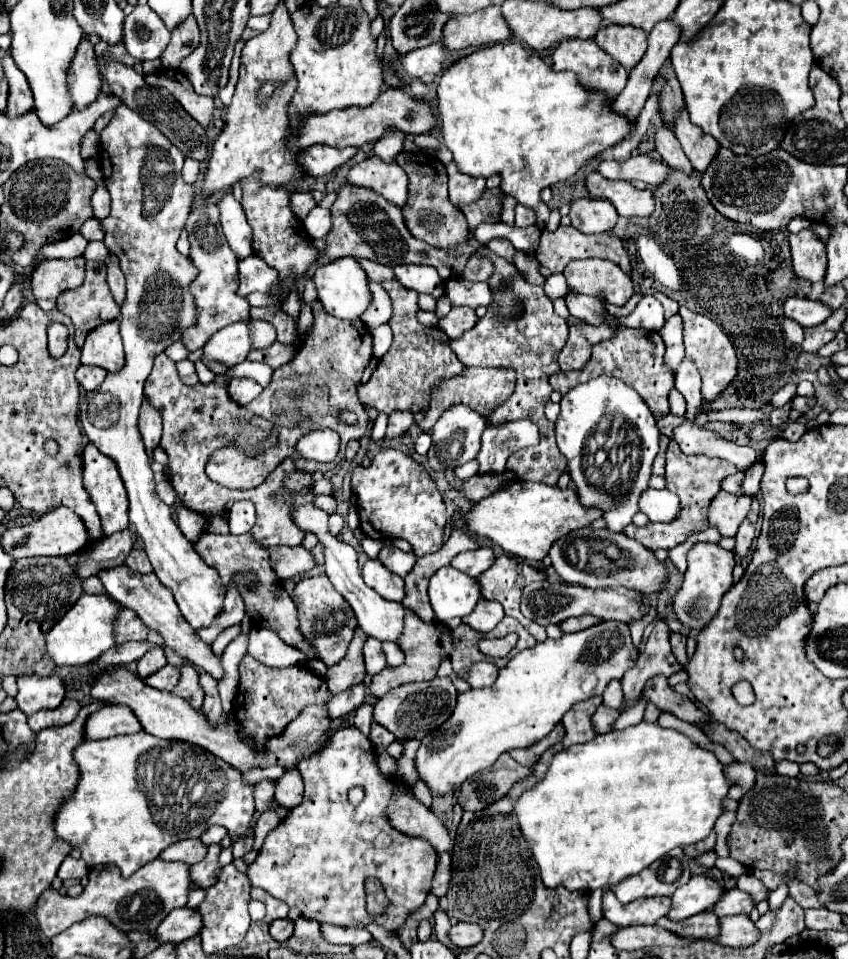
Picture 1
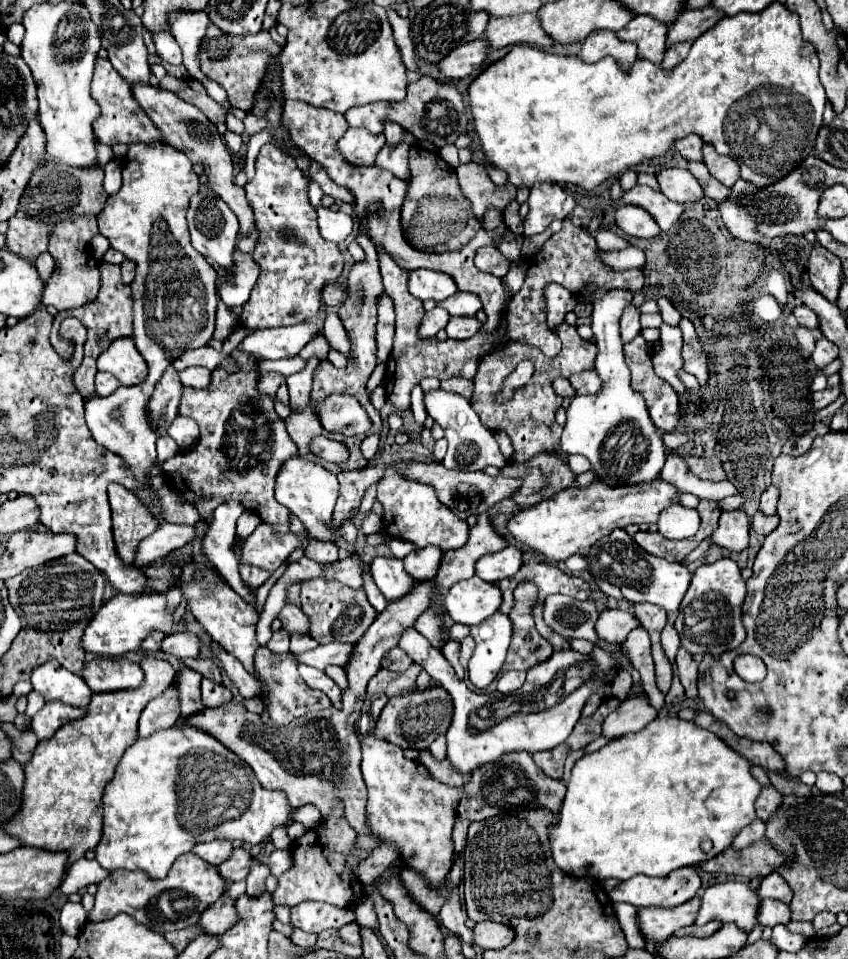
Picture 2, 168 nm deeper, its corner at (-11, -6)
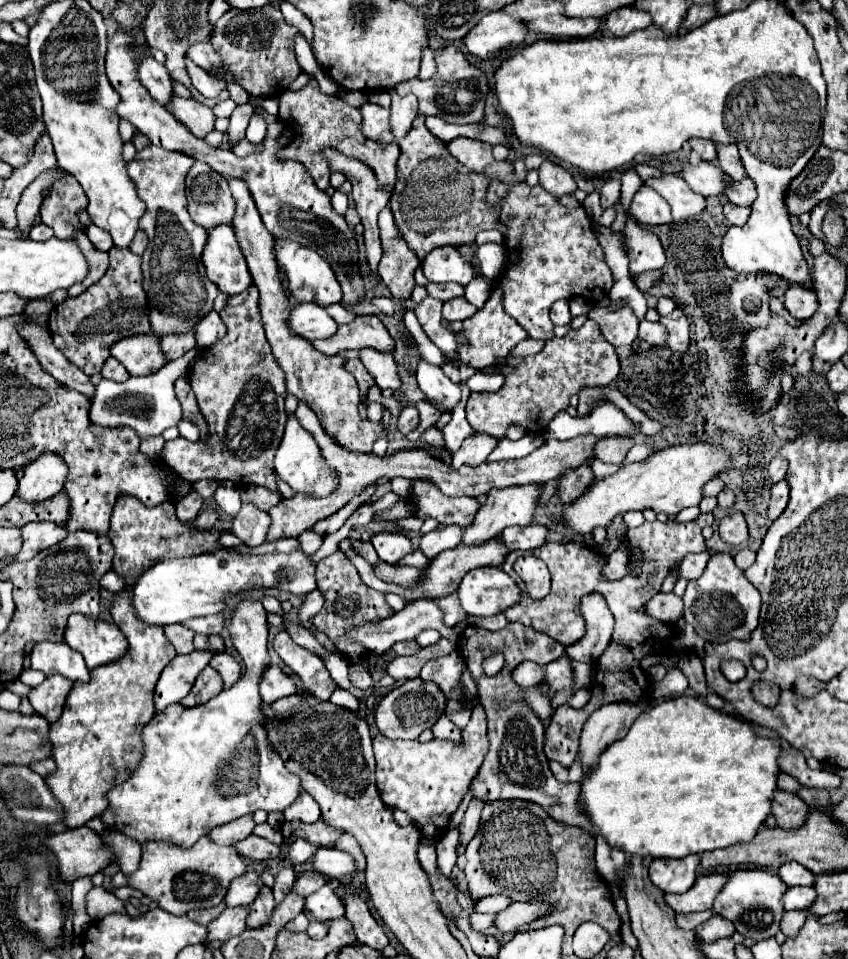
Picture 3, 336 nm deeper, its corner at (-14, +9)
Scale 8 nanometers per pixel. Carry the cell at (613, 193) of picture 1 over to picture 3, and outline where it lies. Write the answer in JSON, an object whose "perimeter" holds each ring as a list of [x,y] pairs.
{"perimeter":[[[667,174],[661,178],[649,178],[645,180],[645,184],[657,190],[667,200],[667,204],[671,206],[673,220],[693,218],[705,208],[705,198],[701,194],[695,194],[679,176]]]}

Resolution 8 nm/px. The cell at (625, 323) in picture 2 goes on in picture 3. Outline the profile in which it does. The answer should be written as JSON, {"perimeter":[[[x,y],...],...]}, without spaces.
{"perimeter":[[[621,308],[617,312],[605,310],[591,310],[589,318],[593,318],[599,326],[603,336],[615,346],[631,346],[637,340],[639,320],[631,308]]]}

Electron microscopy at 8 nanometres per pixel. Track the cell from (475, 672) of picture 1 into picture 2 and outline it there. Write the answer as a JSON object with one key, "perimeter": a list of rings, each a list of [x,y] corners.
{"perimeter":[[[506,671],[500,679],[498,679],[498,691],[502,695],[508,695],[508,693],[514,693],[518,691],[526,681],[526,673],[524,671]]]}

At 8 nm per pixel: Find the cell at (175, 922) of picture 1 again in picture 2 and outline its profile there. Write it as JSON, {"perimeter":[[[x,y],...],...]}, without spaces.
{"perimeter":[[[222,895],[216,903],[212,903],[212,907],[208,907],[208,911],[204,911],[204,915],[200,917],[200,925],[206,929],[206,933],[224,935],[224,931],[228,931],[240,919],[234,903],[236,899]]]}

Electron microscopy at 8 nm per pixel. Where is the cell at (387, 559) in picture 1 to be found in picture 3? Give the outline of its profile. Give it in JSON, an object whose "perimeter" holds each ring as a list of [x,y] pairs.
{"perimeter":[[[437,526],[429,534],[421,536],[419,550],[427,558],[433,558],[433,556],[437,556],[443,550],[455,548],[461,542],[461,536],[463,536],[463,530],[459,526]]]}

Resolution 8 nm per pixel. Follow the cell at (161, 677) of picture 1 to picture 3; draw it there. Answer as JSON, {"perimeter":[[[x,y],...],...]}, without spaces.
{"perimeter":[[[203,668],[203,672],[197,676],[191,692],[181,700],[183,706],[191,708],[191,706],[199,706],[211,698],[215,698],[219,692],[223,690],[223,682],[221,682],[221,676],[211,668]]]}

